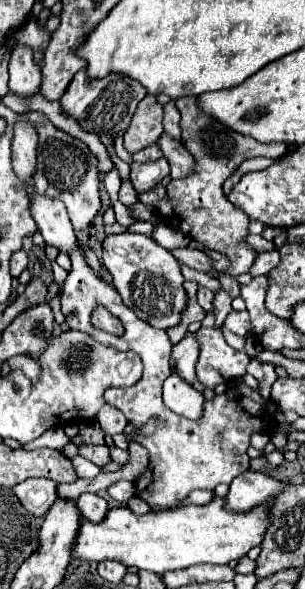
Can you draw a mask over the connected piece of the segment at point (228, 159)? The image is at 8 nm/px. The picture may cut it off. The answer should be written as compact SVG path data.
M179 97L177 109L181 111L181 123L179 123L181 125L181 143L187 151L191 151L195 159L195 169L193 169L193 175L169 181L167 195L155 203L155 209L159 211L161 219L167 221L165 207L167 203L171 203L173 217L179 221L177 223L179 229L185 235L189 235L193 241L225 255L229 259L229 267L223 273L231 277L239 277L241 273L249 271L257 253L245 243L249 235L249 219L235 205L227 203L227 199L223 197L223 181L231 177L245 159L283 157L287 151L285 143L259 143L253 137L247 137L247 135L241 135L237 131L223 127L221 121L213 119L211 115L205 115L197 107L197 97Z

